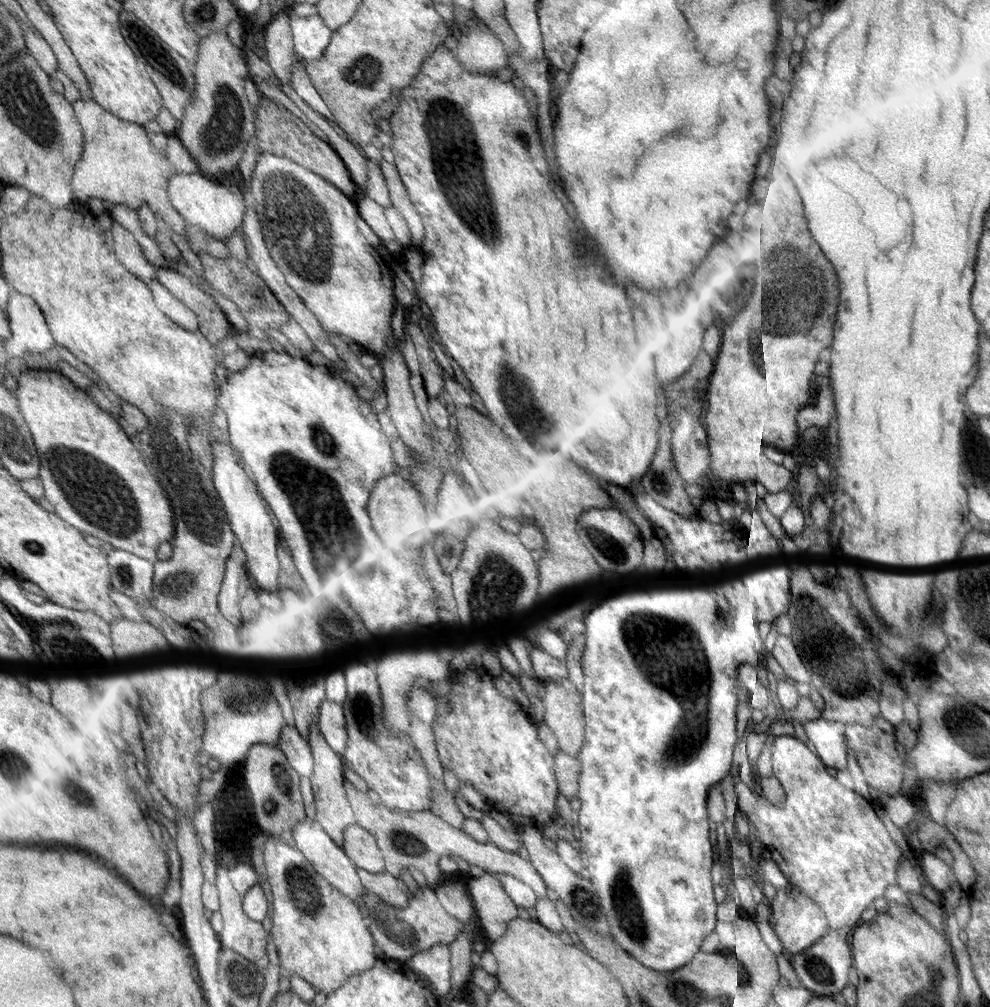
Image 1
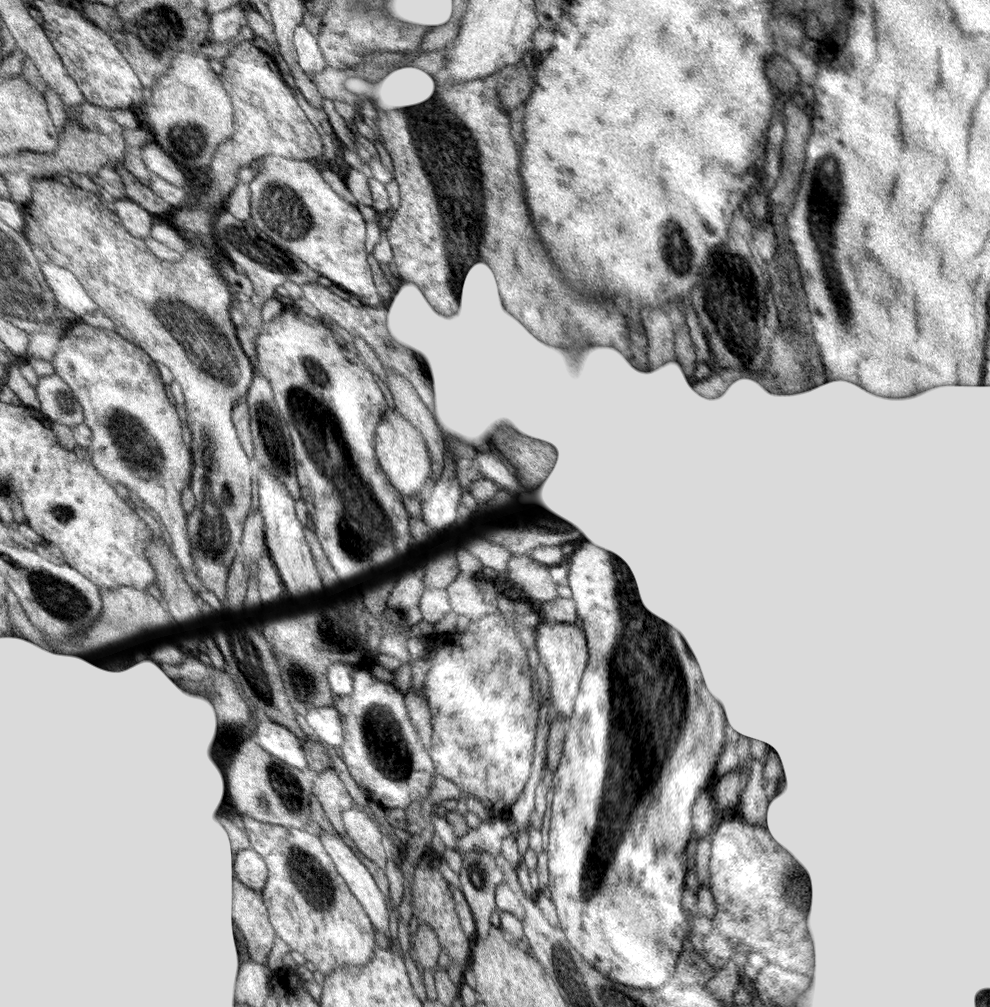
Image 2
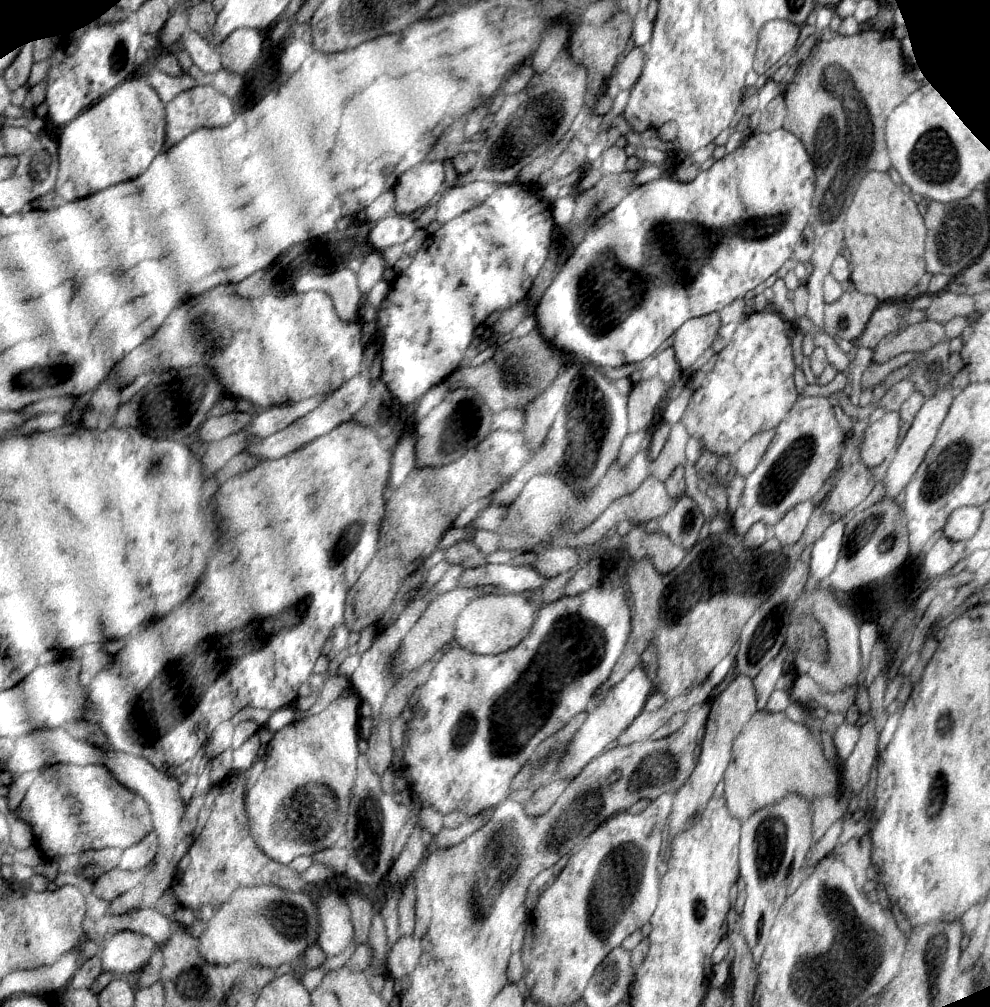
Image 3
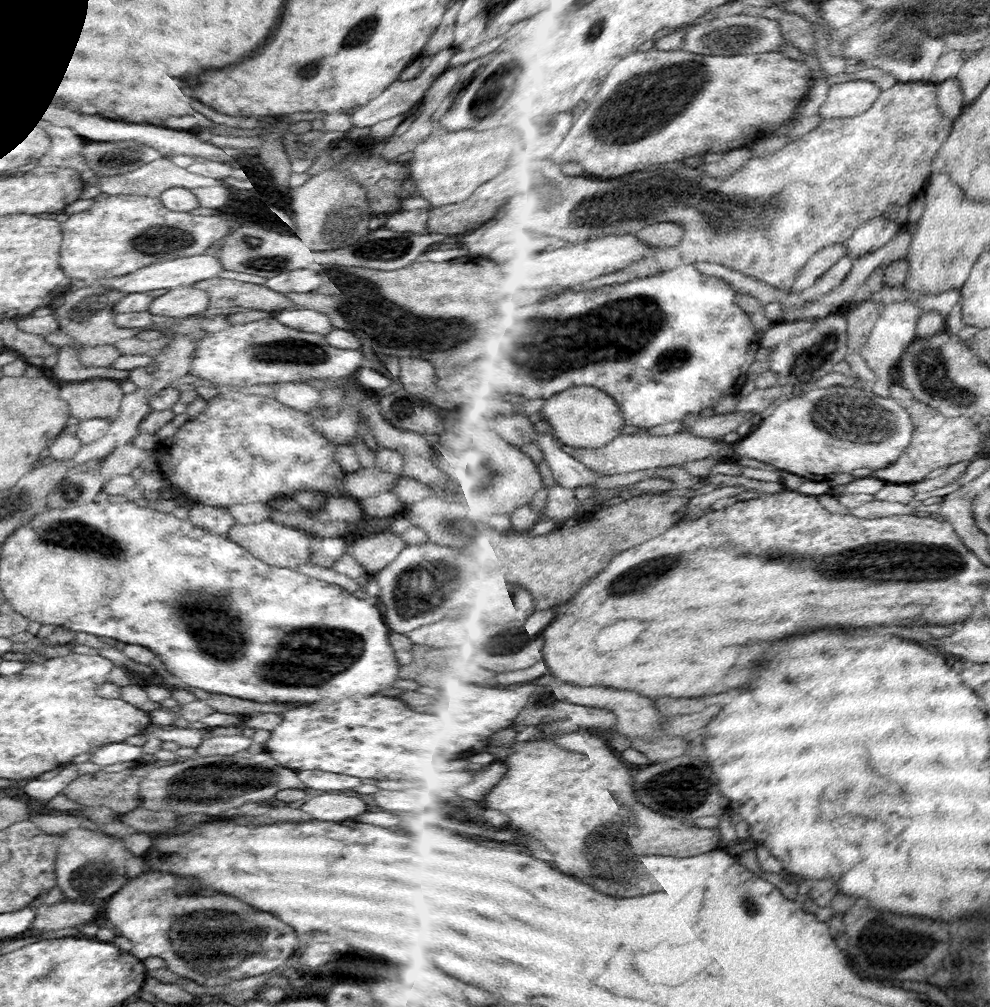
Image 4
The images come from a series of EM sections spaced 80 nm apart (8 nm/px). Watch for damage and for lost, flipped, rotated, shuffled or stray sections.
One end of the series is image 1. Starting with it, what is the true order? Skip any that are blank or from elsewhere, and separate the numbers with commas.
1, 4, 3, 2

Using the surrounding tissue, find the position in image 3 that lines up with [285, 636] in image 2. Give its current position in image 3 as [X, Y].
[737, 609]

